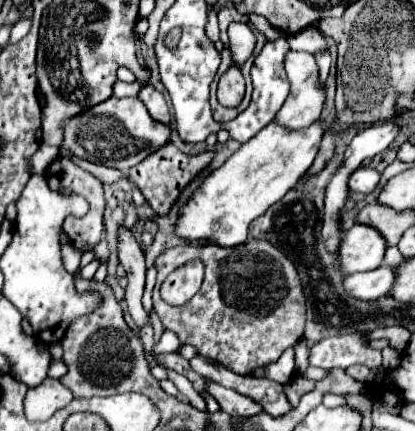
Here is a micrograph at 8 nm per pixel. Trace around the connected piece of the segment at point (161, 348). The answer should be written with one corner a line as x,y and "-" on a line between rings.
162,334
160,342
156,344
156,352
176,352
182,346
182,342
178,340
176,334

